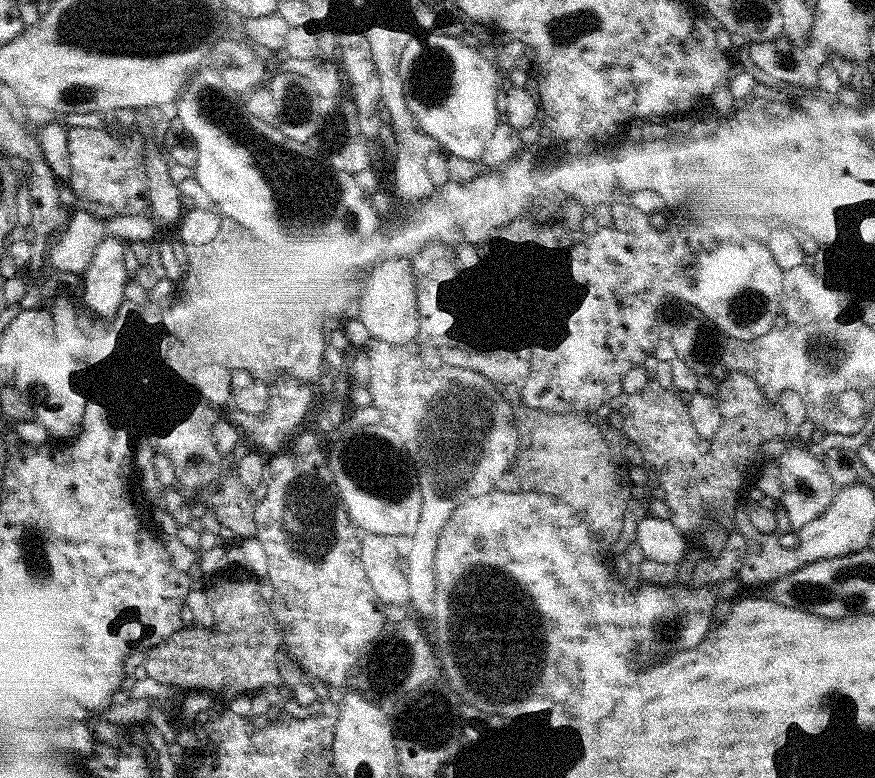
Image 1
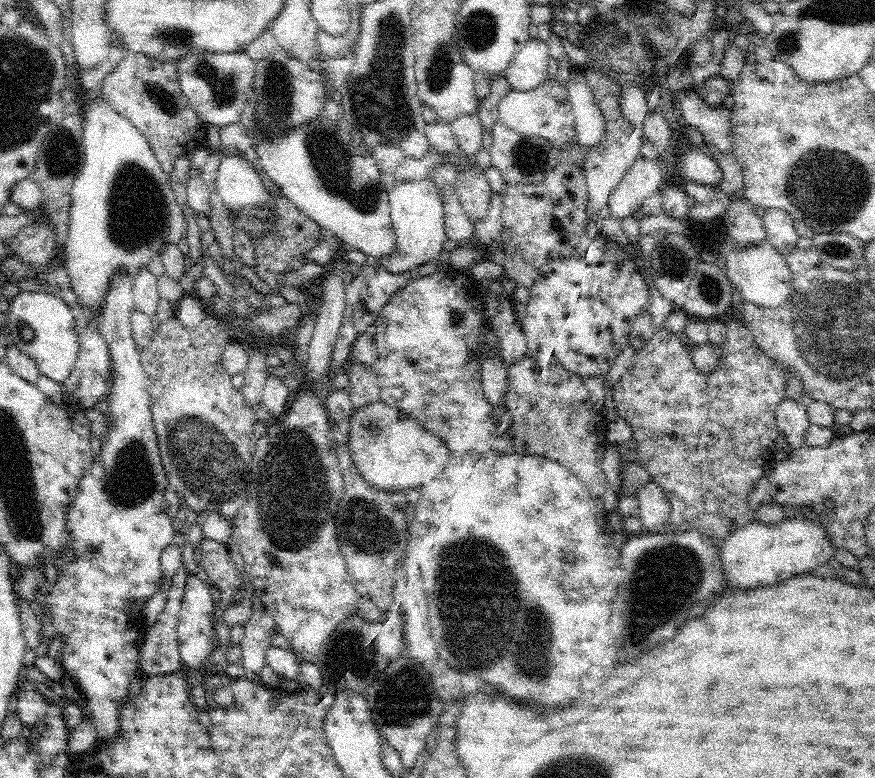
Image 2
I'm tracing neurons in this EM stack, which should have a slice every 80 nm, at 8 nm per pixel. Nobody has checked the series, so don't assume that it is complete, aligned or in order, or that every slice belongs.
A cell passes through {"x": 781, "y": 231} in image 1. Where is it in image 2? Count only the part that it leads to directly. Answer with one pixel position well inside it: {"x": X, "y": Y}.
{"x": 778, "y": 229}

